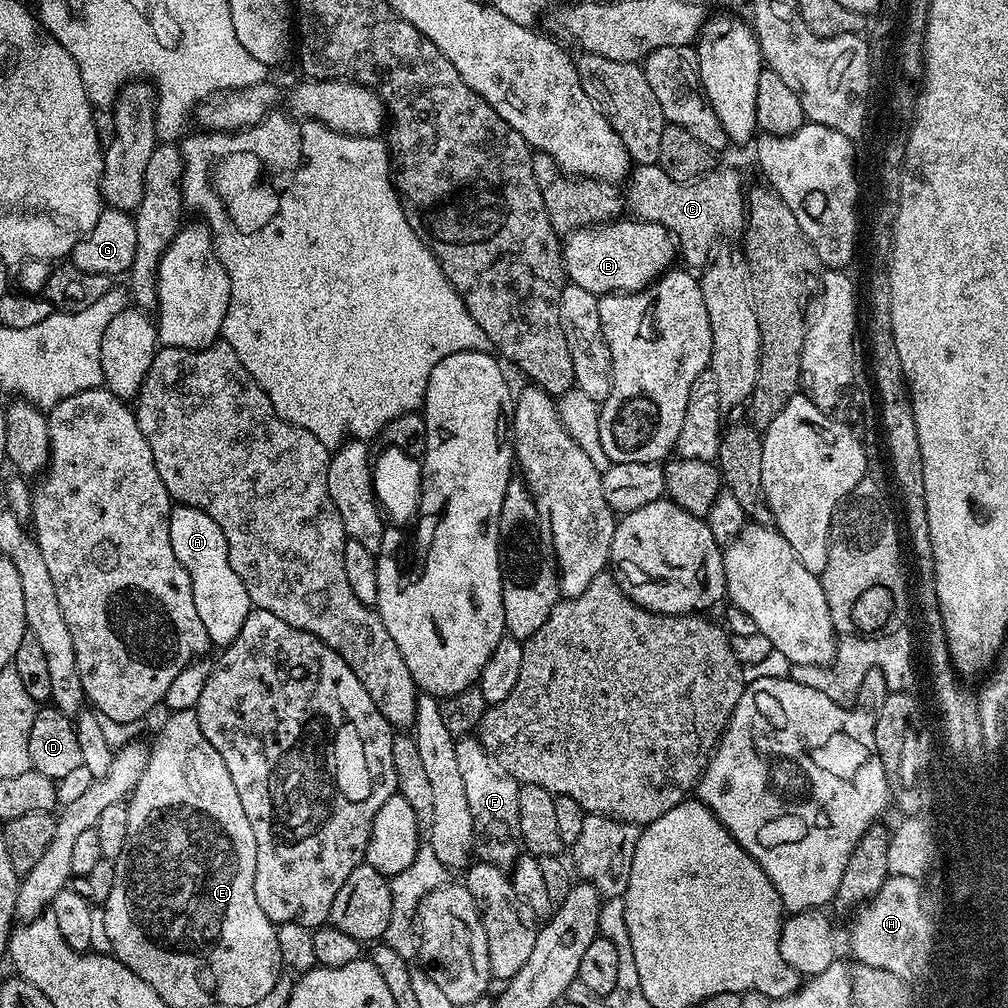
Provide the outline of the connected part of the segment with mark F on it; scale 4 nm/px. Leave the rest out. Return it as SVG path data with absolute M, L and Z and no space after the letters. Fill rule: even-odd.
M466 735L457 739L454 759L458 762L459 773L462 774L462 787L466 790L466 803L470 805L470 818L474 820L475 855L483 863L496 864L505 870L511 869L518 855L518 844L513 834L520 831L518 826L520 785L514 777L507 776L496 767L492 757L480 745L475 735ZM511 832L514 841L512 841Z

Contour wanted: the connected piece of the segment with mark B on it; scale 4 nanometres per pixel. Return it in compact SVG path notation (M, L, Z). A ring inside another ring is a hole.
M621 218L599 226L590 228L580 228L576 232L567 233L566 239L562 244L562 251L564 254L564 275L569 281L578 286L582 286L582 290L590 290L597 298L606 296L614 292L640 292L642 289L647 288L649 284L654 284L659 276L663 276L665 272L673 267L672 259L677 259L678 249L676 241L671 232L667 232L661 224L650 224L639 218Z

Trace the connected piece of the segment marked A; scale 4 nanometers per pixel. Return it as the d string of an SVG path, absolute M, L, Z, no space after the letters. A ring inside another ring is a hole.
M185 504L173 507L170 514L170 546L174 546L174 558L178 558L186 574L190 574L194 606L198 609L198 618L202 618L202 626L206 626L209 641L219 646L232 644L254 605L246 594L246 586L242 586L242 578L238 578L238 574L234 574L234 566L230 566L222 526L218 526L218 522L214 522L214 518L200 508Z

